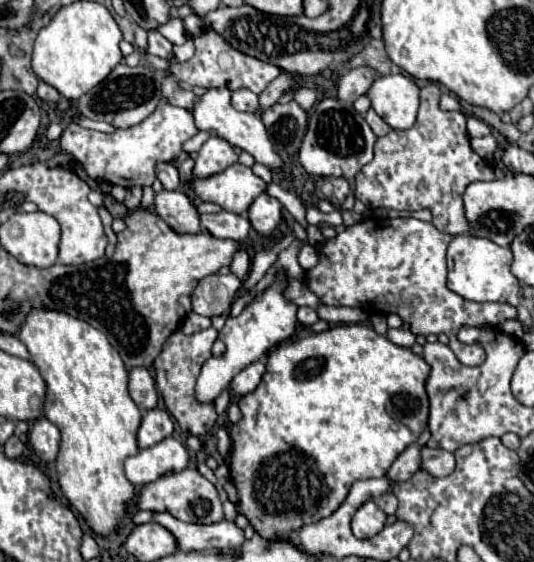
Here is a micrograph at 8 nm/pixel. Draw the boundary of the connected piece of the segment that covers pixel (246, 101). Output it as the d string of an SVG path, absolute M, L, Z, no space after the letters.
M238 89L232 93L232 105L238 111L248 111L248 113L256 113L258 111L258 95L248 91L248 89Z

